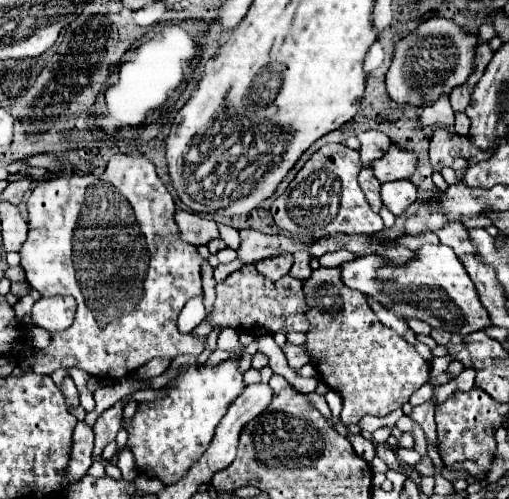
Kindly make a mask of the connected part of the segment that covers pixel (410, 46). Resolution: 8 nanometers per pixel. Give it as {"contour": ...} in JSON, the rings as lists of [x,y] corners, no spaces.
{"contour":[[[427,19],[411,35],[401,39],[395,47],[393,63],[387,73],[387,91],[397,103],[429,105],[441,93],[451,93],[453,87],[465,83],[473,67],[475,35],[465,33],[449,19]]]}

